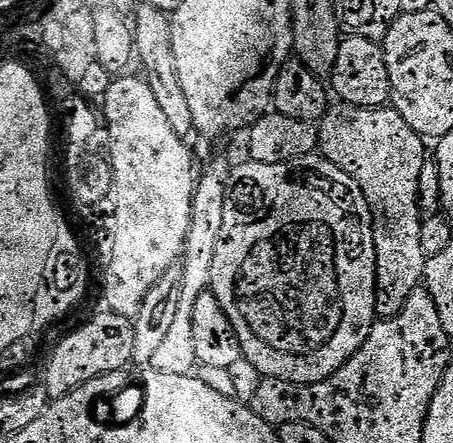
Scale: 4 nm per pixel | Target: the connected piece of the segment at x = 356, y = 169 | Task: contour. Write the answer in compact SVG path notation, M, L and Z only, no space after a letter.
M337 102L329 106L328 112L318 124L320 142L318 151L338 169L342 169L362 189L366 201L372 207L372 228L376 246L376 306L385 316L394 316L408 303L408 298L418 290L424 278L424 231L420 228L420 178L426 169L424 146L426 140L418 134L396 111L395 107L355 107Z

